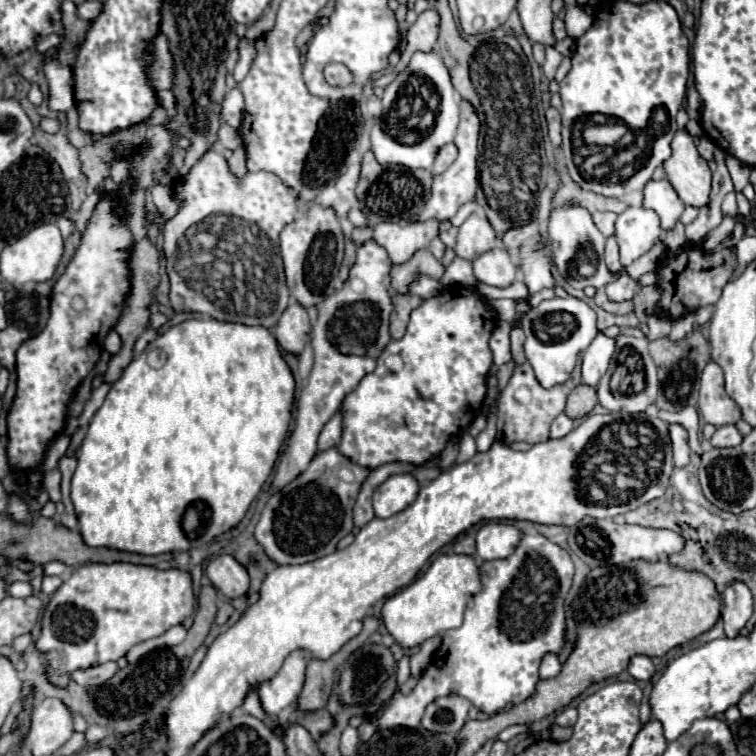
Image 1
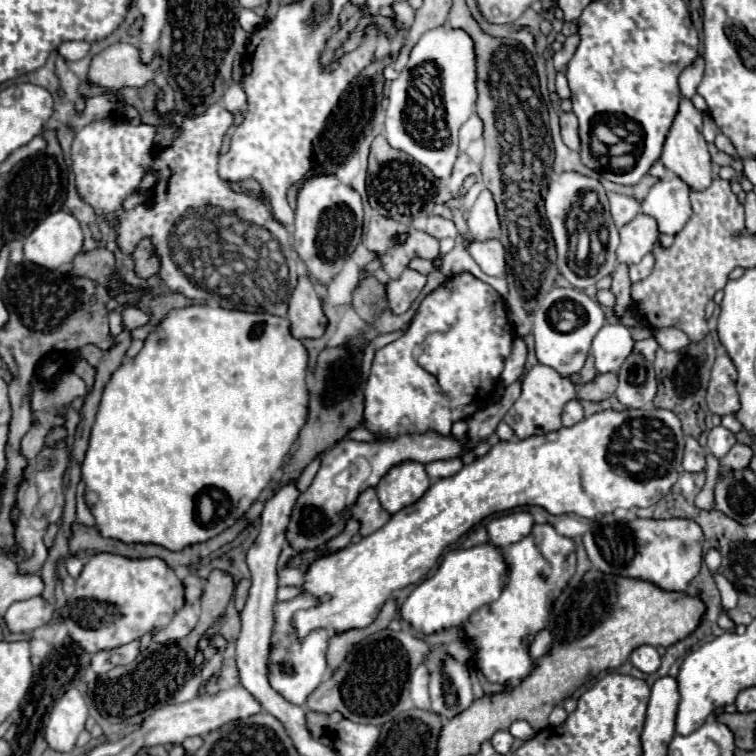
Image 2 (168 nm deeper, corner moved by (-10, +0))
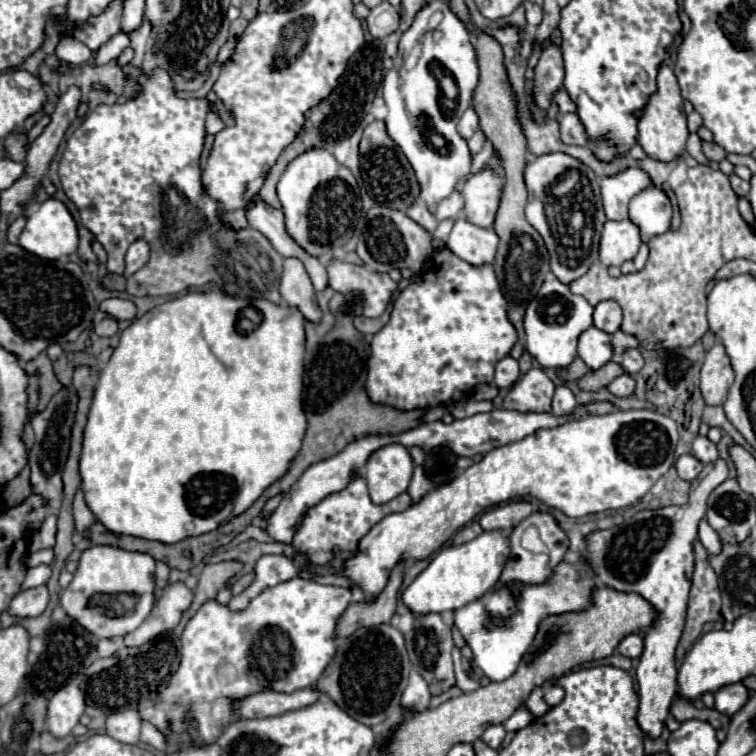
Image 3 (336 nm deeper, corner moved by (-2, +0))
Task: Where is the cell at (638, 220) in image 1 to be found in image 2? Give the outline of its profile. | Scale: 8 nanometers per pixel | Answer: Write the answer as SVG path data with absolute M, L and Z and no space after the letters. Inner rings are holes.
M637 214L619 230L619 236L621 242L617 248L617 260L627 266L637 264L647 252L653 250L653 244L659 238L657 222L647 214Z

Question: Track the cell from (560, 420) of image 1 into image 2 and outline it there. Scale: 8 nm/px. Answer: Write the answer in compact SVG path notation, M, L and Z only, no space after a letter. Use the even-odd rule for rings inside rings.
M575 398L575 400L567 402L565 408L563 408L563 426L573 426L573 424L577 424L581 420L583 420L583 406Z

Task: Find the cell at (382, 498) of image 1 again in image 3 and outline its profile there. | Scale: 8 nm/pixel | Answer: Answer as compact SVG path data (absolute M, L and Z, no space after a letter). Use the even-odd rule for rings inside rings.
M389 444L371 454L365 464L365 480L373 504L387 504L407 492L413 476L413 460L405 446Z

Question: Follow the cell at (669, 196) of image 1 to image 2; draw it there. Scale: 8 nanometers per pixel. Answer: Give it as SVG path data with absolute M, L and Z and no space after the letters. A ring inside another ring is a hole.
M669 174L649 190L641 212L657 220L661 234L677 234L691 218L689 186L679 176Z

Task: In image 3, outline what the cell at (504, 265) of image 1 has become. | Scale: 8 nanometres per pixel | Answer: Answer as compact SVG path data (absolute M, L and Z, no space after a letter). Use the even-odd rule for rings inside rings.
M457 218L449 238L447 248L459 256L461 260L469 262L471 266L487 266L495 262L499 238L493 230L483 230L479 226L471 226L465 218Z

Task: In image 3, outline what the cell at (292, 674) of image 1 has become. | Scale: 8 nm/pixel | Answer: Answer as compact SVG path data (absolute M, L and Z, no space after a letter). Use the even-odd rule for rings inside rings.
M293 578L275 588L267 588L263 594L251 600L247 610L237 614L229 612L227 606L219 606L215 600L203 604L195 618L189 620L181 636L183 658L179 670L173 674L167 690L159 694L157 702L141 712L141 718L155 724L163 734L167 734L169 752L175 752L189 742L187 734L183 732L183 714L187 708L191 708L191 714L199 724L199 734L195 742L215 742L223 726L237 720L237 716L231 712L231 700L237 702L261 690L291 694L317 682L319 674L327 668L327 662L335 654L335 622L339 620L339 614L343 614L343 610L351 604L351 600L353 594L349 588L321 586L311 580Z

